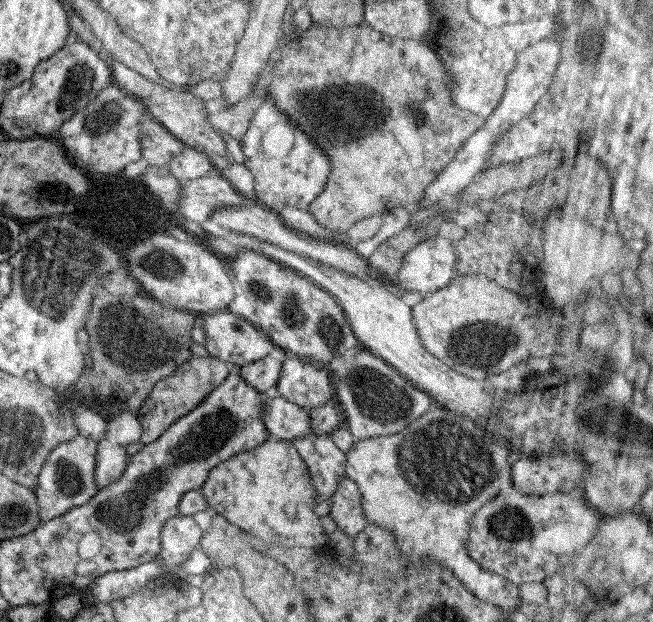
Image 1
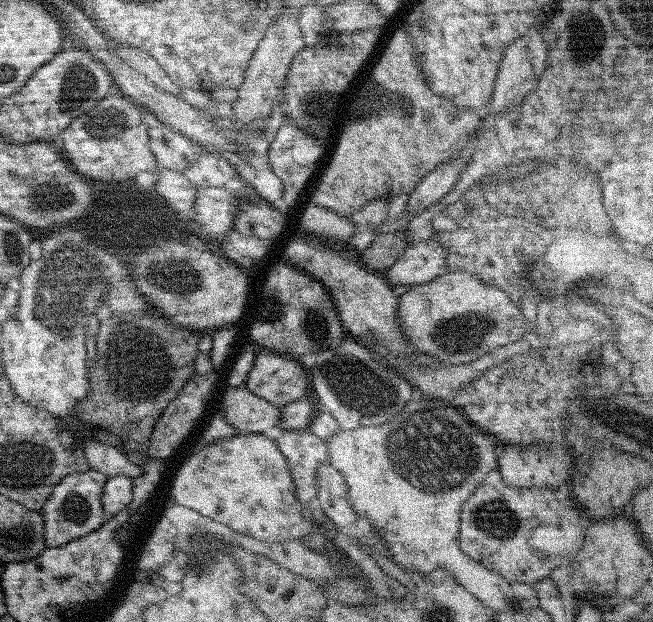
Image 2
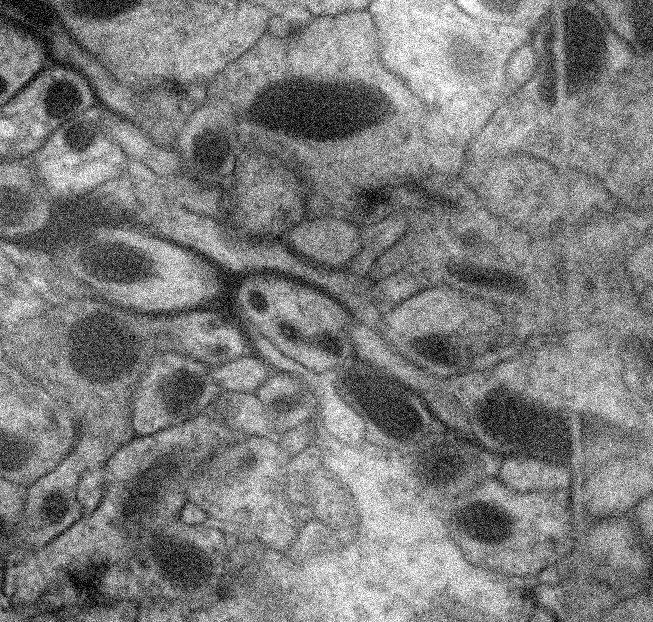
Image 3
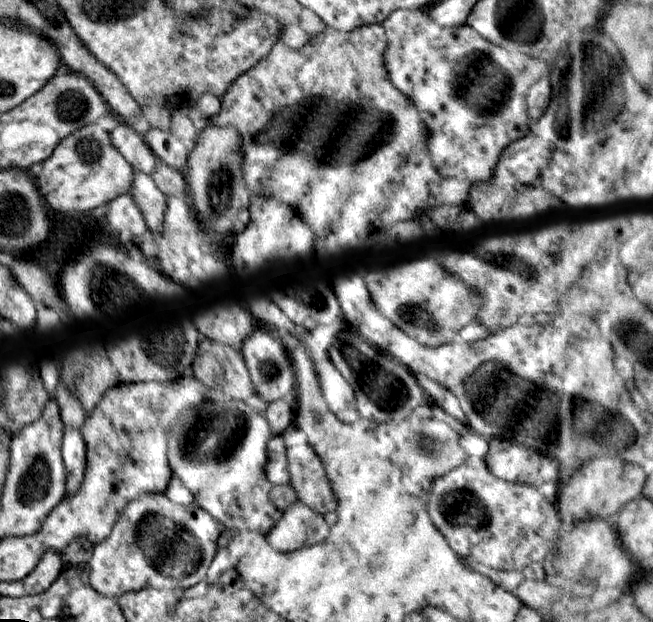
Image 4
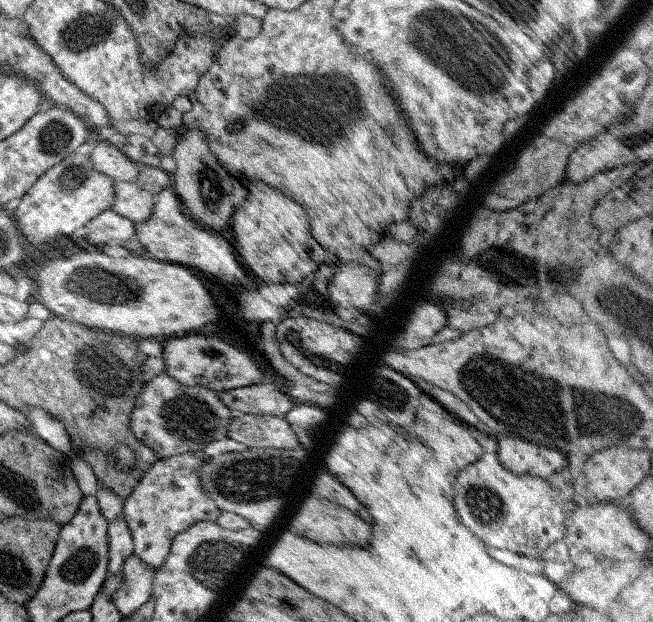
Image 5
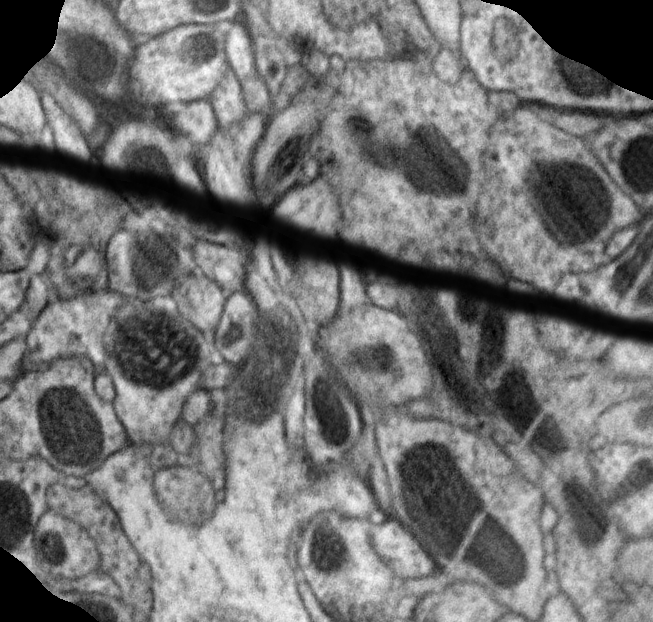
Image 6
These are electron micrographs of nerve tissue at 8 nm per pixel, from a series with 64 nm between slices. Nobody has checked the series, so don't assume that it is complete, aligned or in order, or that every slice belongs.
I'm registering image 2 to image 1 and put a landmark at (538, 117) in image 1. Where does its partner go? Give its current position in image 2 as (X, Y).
(531, 110)

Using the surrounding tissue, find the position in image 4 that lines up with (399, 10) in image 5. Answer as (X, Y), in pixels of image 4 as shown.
(432, 55)

